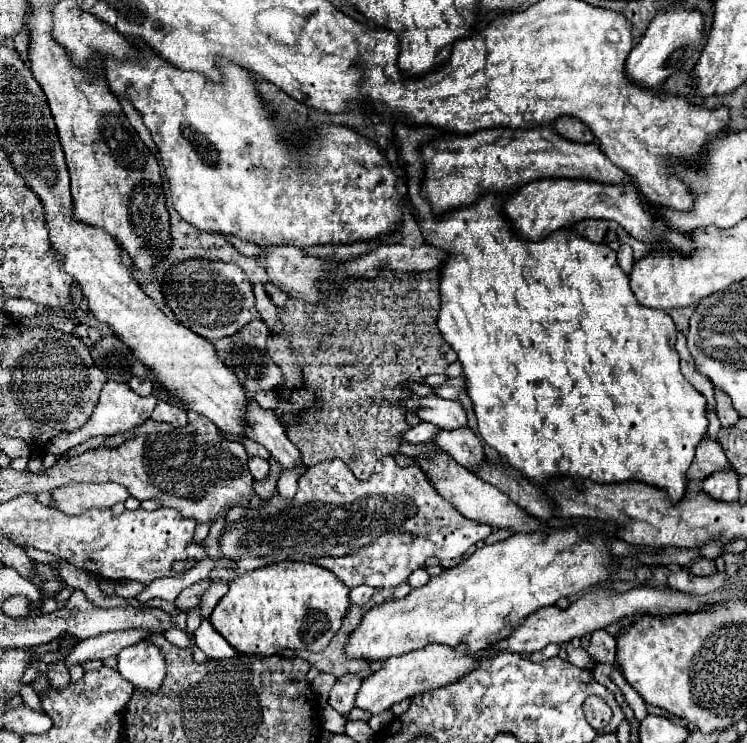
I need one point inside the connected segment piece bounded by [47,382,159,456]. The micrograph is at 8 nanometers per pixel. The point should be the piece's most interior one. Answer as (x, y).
(118, 410)

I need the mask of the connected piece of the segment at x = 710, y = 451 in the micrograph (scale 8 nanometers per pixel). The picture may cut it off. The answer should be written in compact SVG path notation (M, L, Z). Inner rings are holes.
M703 438L699 442L699 448L695 448L695 460L687 472L687 478L705 480L709 474L713 474L717 470L725 470L729 466L731 464L729 464L723 448L719 446L719 442L711 440L711 438Z

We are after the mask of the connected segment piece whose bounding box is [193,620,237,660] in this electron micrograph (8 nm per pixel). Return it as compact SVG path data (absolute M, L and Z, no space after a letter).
M203 620L201 626L195 630L193 634L195 644L199 646L199 650L203 650L207 654L207 658L231 658L235 656L235 648L231 644L227 644L227 640L213 628L213 624L209 620Z

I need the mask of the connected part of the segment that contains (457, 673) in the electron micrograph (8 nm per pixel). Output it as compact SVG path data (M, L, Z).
M431 644L425 646L423 650L391 656L383 662L383 666L377 672L373 672L369 678L363 680L355 704L357 708L363 708L371 714L379 714L405 698L413 698L415 694L443 688L447 684L453 684L453 680L461 680L467 672L473 672L475 664L479 664L481 658L483 658L481 652L469 654L467 648L451 648L443 644Z

